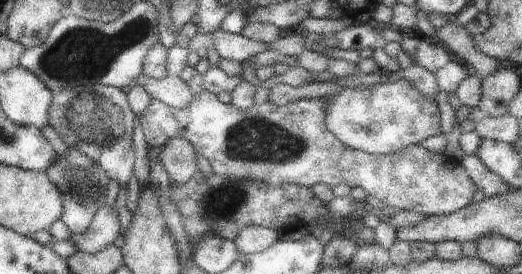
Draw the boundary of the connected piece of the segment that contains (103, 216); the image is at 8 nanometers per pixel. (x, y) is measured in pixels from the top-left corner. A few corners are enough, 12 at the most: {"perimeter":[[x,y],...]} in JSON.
{"perimeter":[[114,206],[94,216],[88,231],[69,239],[80,251],[96,254],[123,232]]}

